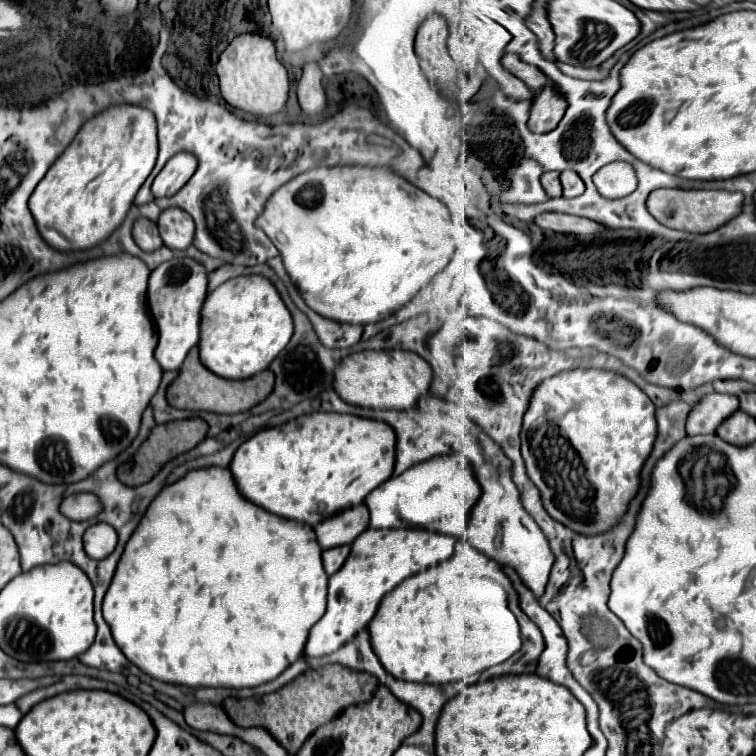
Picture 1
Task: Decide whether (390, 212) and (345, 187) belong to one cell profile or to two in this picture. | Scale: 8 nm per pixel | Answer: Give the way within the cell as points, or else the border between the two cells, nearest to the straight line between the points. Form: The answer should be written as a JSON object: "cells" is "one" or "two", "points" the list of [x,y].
{"cells":"one","points":[[380,220],[350,203]]}

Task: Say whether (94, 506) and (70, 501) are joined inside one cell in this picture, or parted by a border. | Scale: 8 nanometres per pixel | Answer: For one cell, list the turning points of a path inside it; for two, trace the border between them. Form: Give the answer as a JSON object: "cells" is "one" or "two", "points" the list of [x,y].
{"cells":"one","points":[[82,507]]}

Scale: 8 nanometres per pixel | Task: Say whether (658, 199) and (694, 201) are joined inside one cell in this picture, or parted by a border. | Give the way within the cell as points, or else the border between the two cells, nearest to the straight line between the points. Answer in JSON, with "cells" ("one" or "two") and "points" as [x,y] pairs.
{"cells":"one","points":[[676,194]]}

